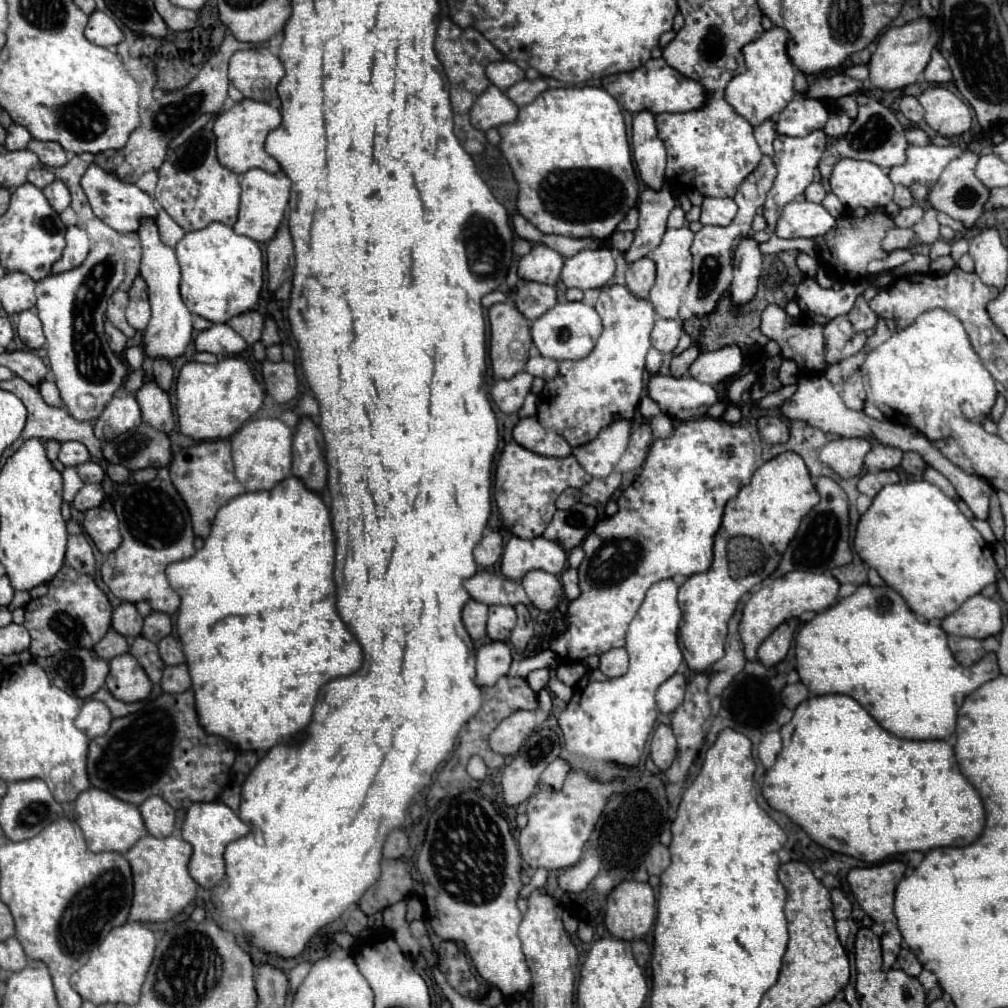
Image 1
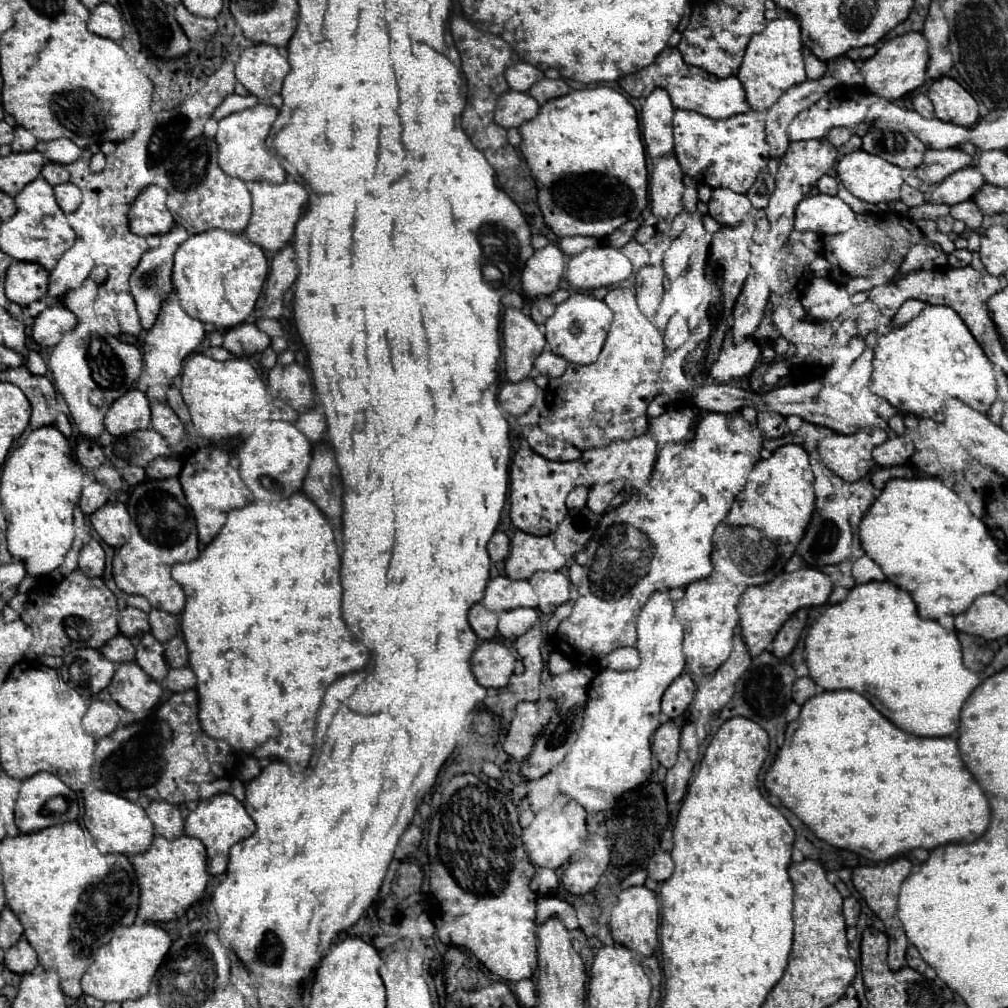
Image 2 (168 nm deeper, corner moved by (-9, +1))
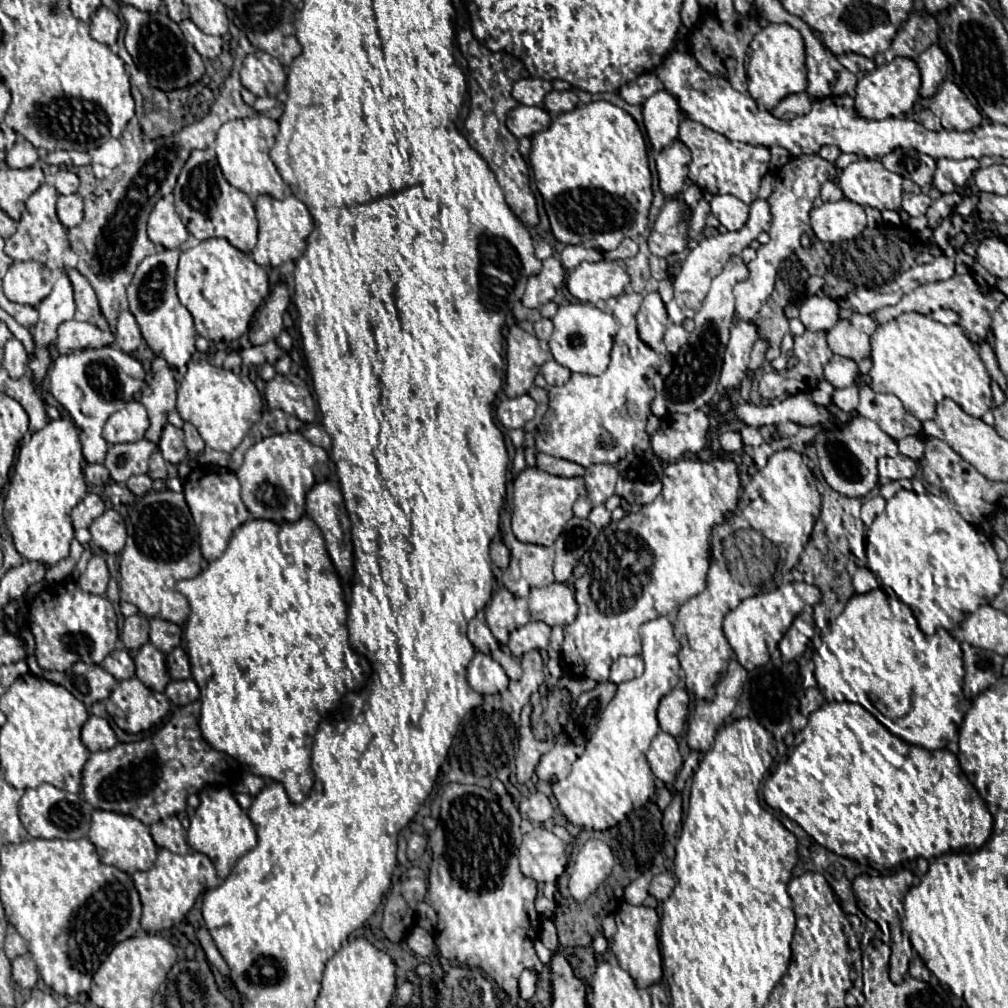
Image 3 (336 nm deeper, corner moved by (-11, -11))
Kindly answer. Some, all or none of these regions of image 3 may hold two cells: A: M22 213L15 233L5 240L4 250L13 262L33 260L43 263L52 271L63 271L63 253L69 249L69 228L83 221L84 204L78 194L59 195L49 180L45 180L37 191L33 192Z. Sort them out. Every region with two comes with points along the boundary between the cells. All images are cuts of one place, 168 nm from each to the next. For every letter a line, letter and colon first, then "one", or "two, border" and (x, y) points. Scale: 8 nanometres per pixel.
A: two, border (59, 195), (56, 198), (55, 211), (58, 220), (67, 230)

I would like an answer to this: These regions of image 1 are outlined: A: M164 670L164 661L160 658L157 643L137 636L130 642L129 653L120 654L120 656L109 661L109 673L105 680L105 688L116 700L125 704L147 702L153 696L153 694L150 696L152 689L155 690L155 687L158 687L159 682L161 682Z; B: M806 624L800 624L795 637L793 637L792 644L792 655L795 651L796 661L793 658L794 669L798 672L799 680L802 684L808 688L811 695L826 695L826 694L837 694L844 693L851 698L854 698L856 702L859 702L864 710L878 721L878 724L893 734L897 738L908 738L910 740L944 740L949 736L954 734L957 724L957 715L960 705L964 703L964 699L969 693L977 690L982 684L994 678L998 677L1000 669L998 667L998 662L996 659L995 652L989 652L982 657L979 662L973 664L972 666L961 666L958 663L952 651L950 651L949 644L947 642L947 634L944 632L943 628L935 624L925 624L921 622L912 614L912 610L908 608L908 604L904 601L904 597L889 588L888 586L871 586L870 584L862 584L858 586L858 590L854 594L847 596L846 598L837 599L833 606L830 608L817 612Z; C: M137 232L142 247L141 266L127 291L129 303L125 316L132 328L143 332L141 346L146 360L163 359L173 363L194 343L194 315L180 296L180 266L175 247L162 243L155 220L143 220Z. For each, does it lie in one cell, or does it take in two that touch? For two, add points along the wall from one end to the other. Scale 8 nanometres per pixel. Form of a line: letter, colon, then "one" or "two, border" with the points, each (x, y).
A: two, border (128, 653), (135, 659), (155, 686)
B: one
C: two, border (140, 273), (145, 281), (150, 311), (149, 319), (143, 331)

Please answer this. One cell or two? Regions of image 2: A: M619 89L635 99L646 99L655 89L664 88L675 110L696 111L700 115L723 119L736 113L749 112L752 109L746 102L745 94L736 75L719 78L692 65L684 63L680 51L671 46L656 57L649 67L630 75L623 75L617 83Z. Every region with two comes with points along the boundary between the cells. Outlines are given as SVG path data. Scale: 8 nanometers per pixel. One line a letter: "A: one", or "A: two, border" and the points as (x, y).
A: one

